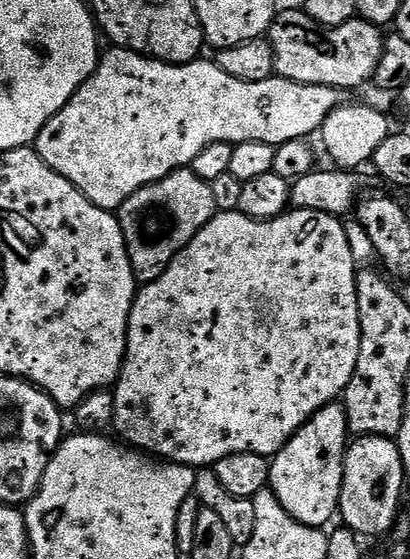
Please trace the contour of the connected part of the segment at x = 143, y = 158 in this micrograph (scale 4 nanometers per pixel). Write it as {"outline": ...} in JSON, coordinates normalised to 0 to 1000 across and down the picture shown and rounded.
{"outline":[[[278,84],[268,93],[251,97],[239,109],[239,120],[220,134],[217,141],[185,159],[185,166],[146,195],[146,202],[129,206],[98,231],[88,250],[88,268],[93,279],[117,293],[137,309],[146,309],[176,331],[185,331],[190,342],[200,342],[239,370],[259,377],[285,379],[322,345],[332,345],[344,335],[359,335],[366,327],[378,327],[398,320],[402,313],[415,313],[422,306],[439,306],[461,301],[471,293],[478,274],[488,274],[507,259],[520,256],[593,256],[595,252],[644,252],[663,259],[671,267],[688,256],[700,256],[715,249],[746,249],[756,240],[783,236],[790,216],[817,195],[832,191],[839,182],[837,165],[820,156],[793,156],[790,152],[751,152],[749,148],[724,148],[710,141],[671,138],[607,148],[585,145],[576,138],[556,138],[546,123],[537,123],[529,111],[500,113],[500,104],[485,102],[468,113],[393,113],[385,106],[363,106],[359,98],[337,98],[329,91],[307,91],[300,84]]]}

